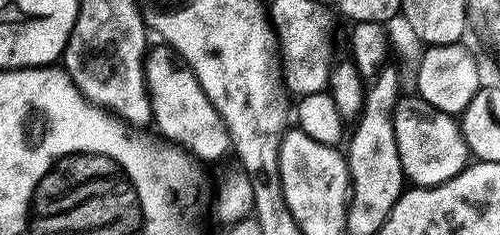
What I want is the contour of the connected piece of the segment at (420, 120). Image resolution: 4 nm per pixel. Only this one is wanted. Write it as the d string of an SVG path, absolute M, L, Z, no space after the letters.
M397 98L391 113L398 157L402 161L405 176L418 187L436 187L440 183L450 181L470 163L468 147L460 136L457 120L424 99L404 98Z

